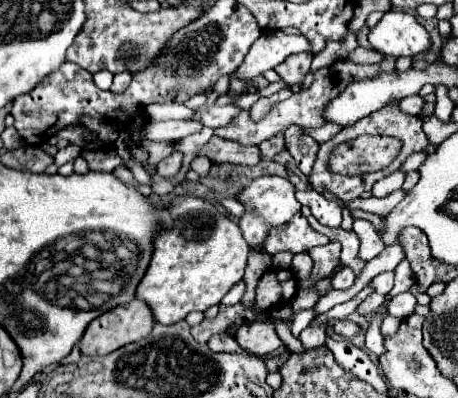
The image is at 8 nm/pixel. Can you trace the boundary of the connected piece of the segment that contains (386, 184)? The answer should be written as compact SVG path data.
M395 171L395 173L387 175L385 179L381 179L381 183L377 183L377 187L381 187L381 197L387 197L393 191L401 189L403 181L405 181L405 173L403 171Z

